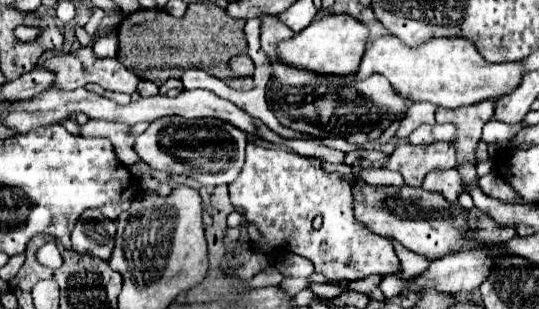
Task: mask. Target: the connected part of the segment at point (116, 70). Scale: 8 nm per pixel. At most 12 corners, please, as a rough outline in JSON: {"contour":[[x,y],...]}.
{"contour":[[91,45],[43,63],[51,87],[97,83],[131,95],[139,77],[117,59],[99,59]]}

